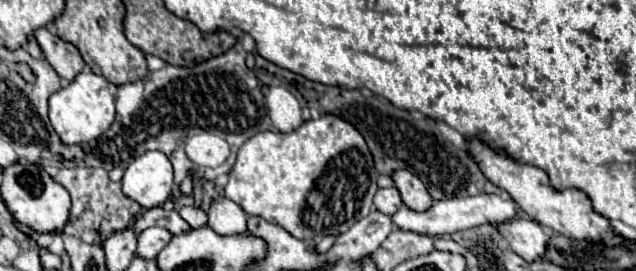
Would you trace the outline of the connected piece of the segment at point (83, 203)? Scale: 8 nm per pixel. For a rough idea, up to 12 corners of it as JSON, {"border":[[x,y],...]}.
{"border":[[62,168],[82,242],[124,230],[142,206],[102,168]]}

